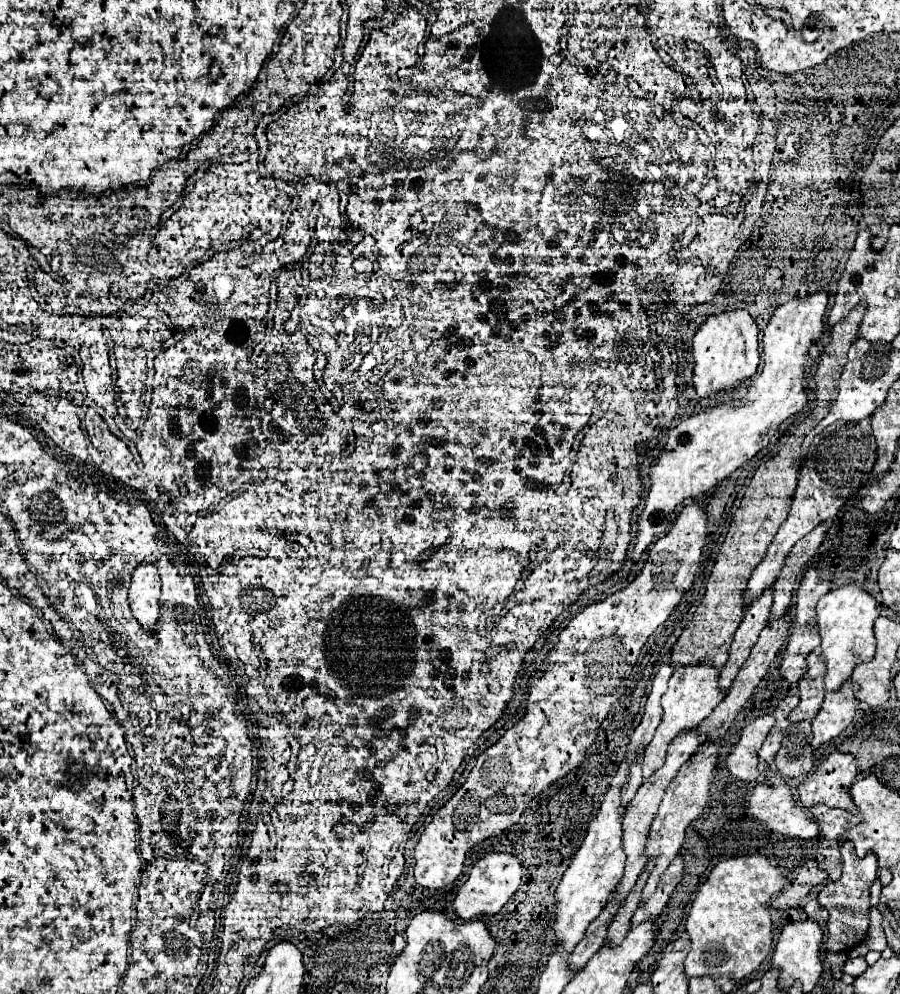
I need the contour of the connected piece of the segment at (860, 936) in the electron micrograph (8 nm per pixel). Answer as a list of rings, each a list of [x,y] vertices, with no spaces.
[[[844,842],[840,846],[840,852],[842,852],[842,862],[844,862],[842,878],[838,882],[826,884],[818,894],[820,906],[824,906],[830,912],[828,924],[826,924],[828,928],[826,950],[830,952],[846,952],[848,948],[864,942],[868,922],[870,922],[870,886],[874,884],[876,872],[878,872],[876,856],[868,854],[866,858],[858,858],[852,842]]]

